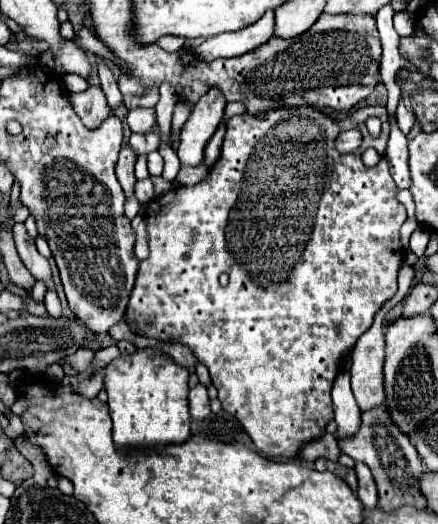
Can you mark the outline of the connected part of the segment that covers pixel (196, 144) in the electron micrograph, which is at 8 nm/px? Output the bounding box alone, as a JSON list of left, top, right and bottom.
[178,88,226,166]

